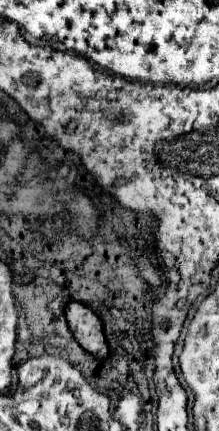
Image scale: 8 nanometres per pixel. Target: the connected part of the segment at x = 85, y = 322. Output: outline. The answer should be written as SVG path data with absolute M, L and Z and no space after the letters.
M70 302L66 306L66 320L74 332L76 342L96 358L108 356L108 344L104 338L100 318L82 302Z

